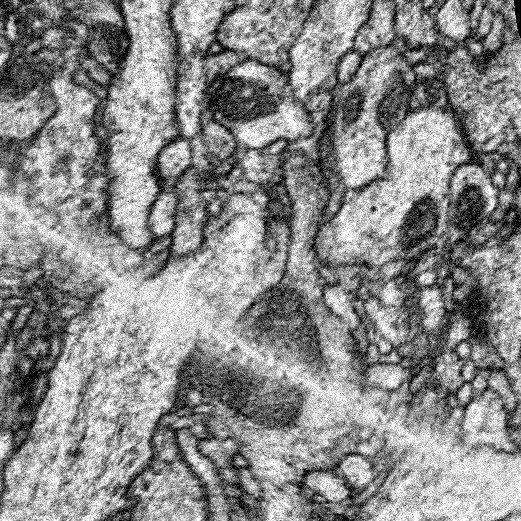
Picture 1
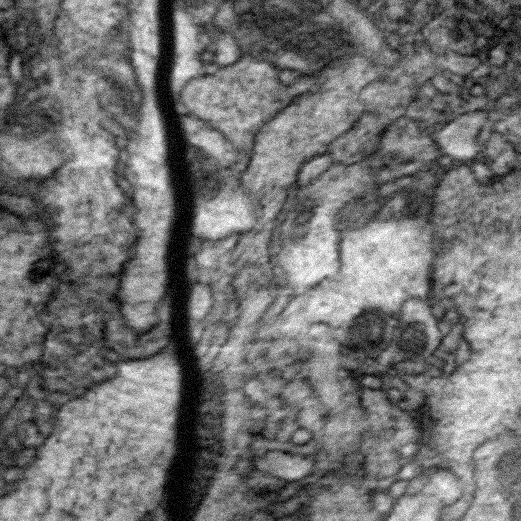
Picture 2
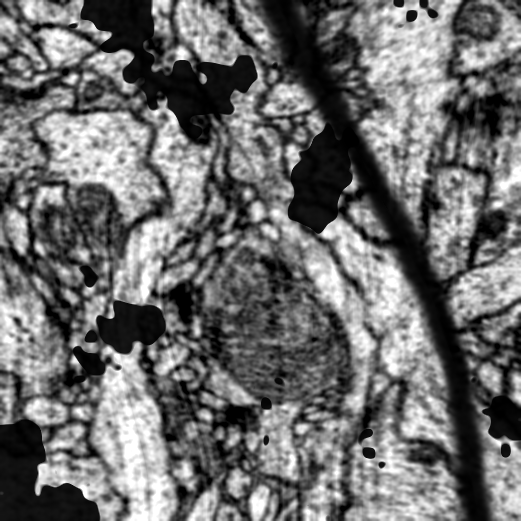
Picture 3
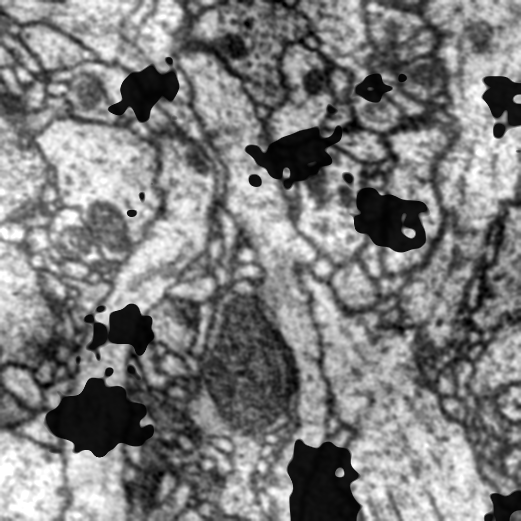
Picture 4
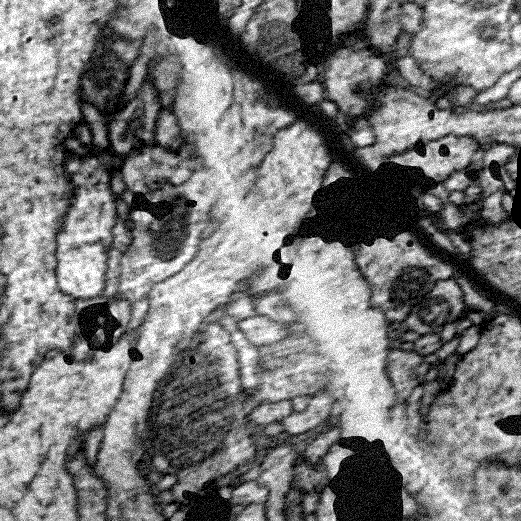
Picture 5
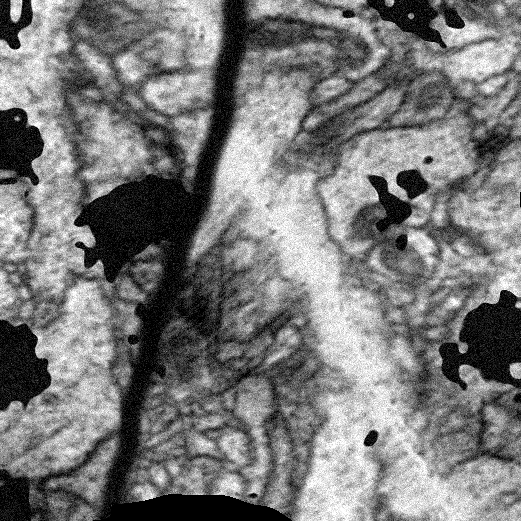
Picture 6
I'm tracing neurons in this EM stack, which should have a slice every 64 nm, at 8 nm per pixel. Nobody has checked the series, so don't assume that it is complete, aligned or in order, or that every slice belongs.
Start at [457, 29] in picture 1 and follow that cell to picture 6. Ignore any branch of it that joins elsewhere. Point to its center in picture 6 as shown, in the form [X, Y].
[488, 58]

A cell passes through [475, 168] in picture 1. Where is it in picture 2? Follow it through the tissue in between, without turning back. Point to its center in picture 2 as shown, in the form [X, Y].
[418, 333]

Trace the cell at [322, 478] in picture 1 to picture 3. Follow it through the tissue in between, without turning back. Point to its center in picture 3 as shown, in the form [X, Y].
[239, 484]

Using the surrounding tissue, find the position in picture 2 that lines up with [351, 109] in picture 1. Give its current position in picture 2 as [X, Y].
[303, 211]

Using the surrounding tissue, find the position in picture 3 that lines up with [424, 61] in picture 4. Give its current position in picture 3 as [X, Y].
[330, 49]

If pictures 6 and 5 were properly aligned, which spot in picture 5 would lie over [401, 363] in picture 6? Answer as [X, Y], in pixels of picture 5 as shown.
[408, 424]

